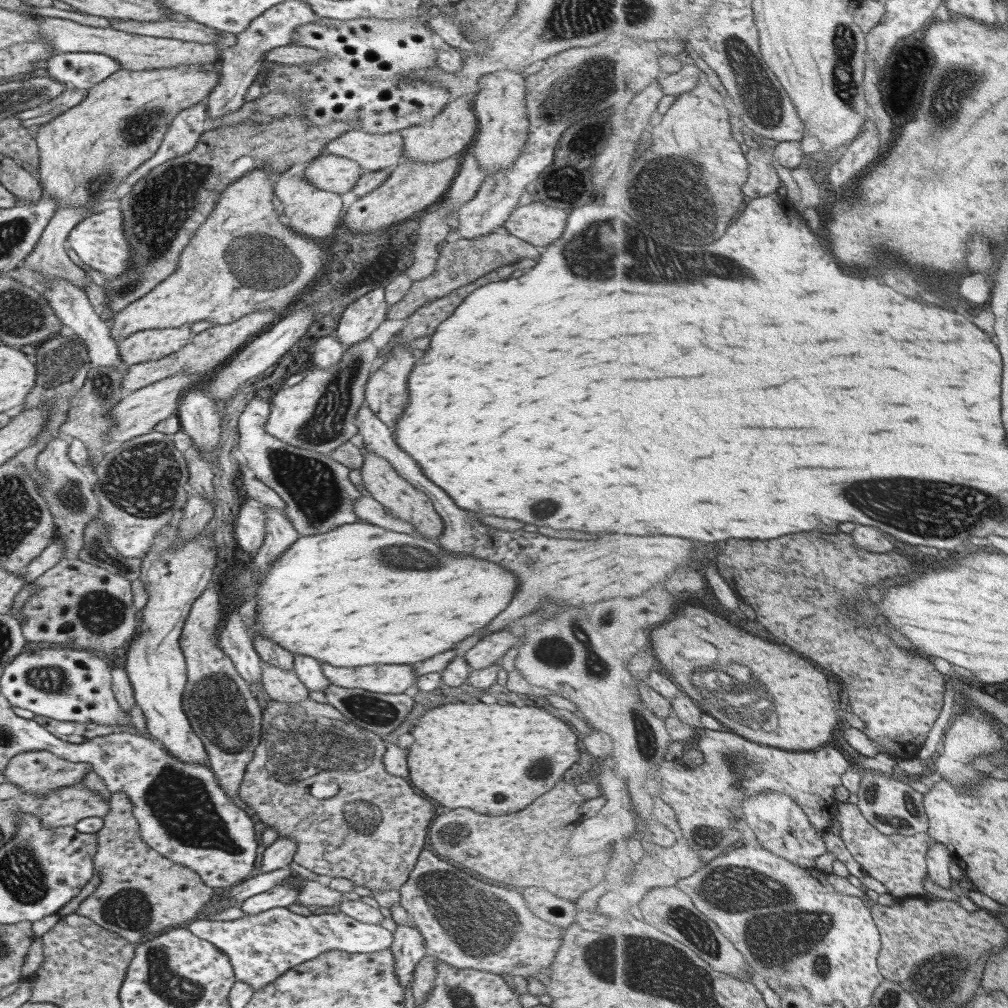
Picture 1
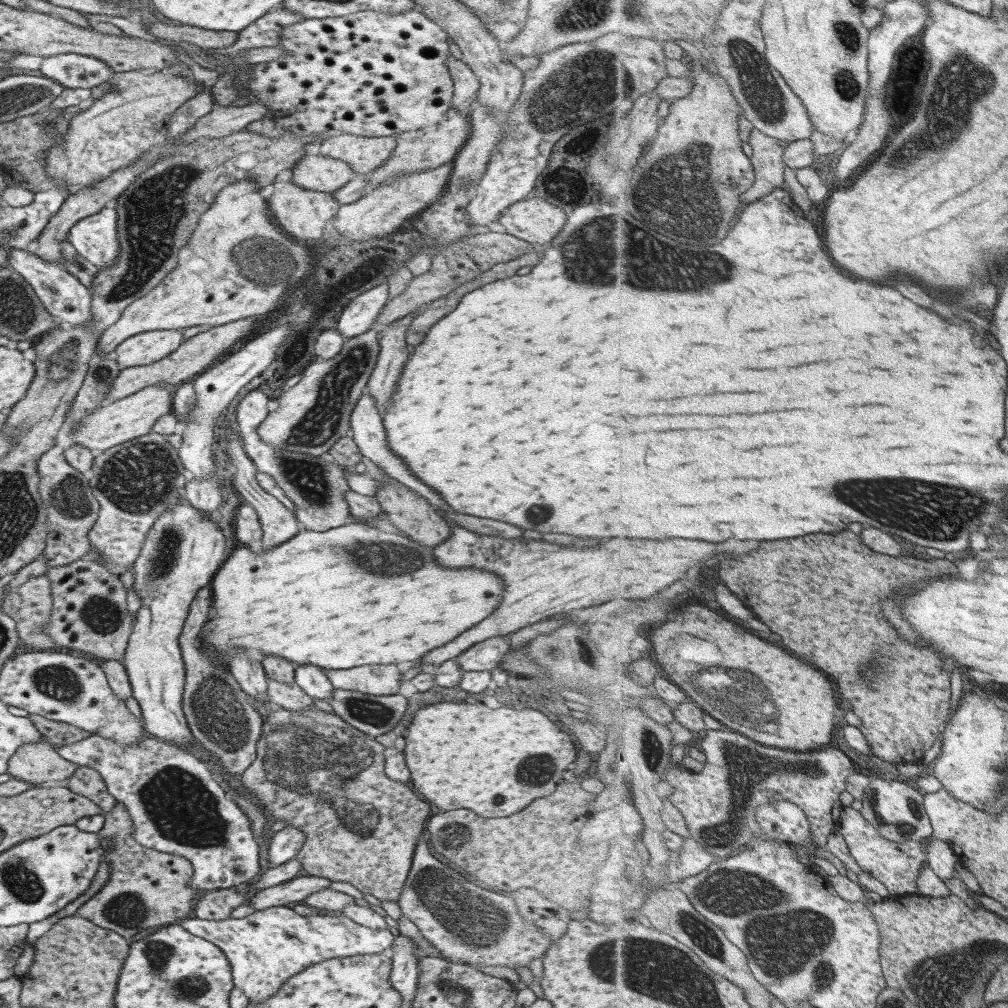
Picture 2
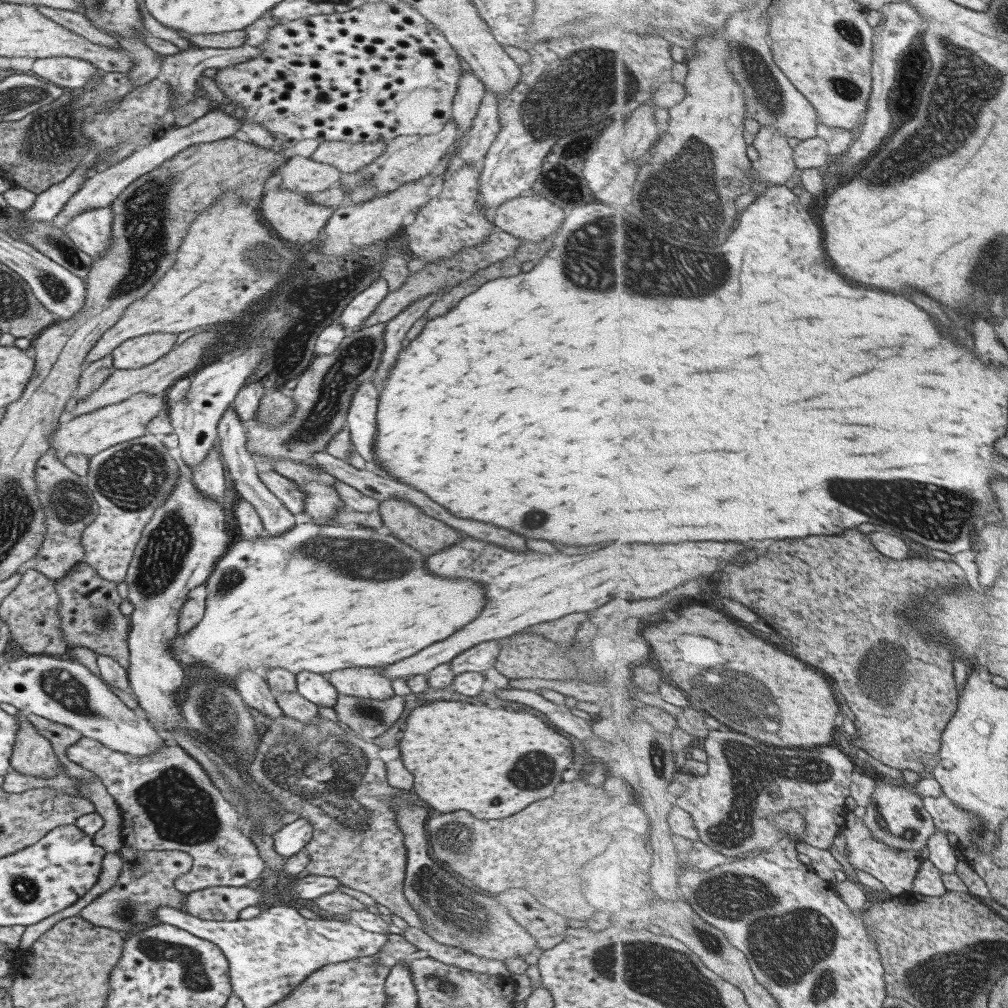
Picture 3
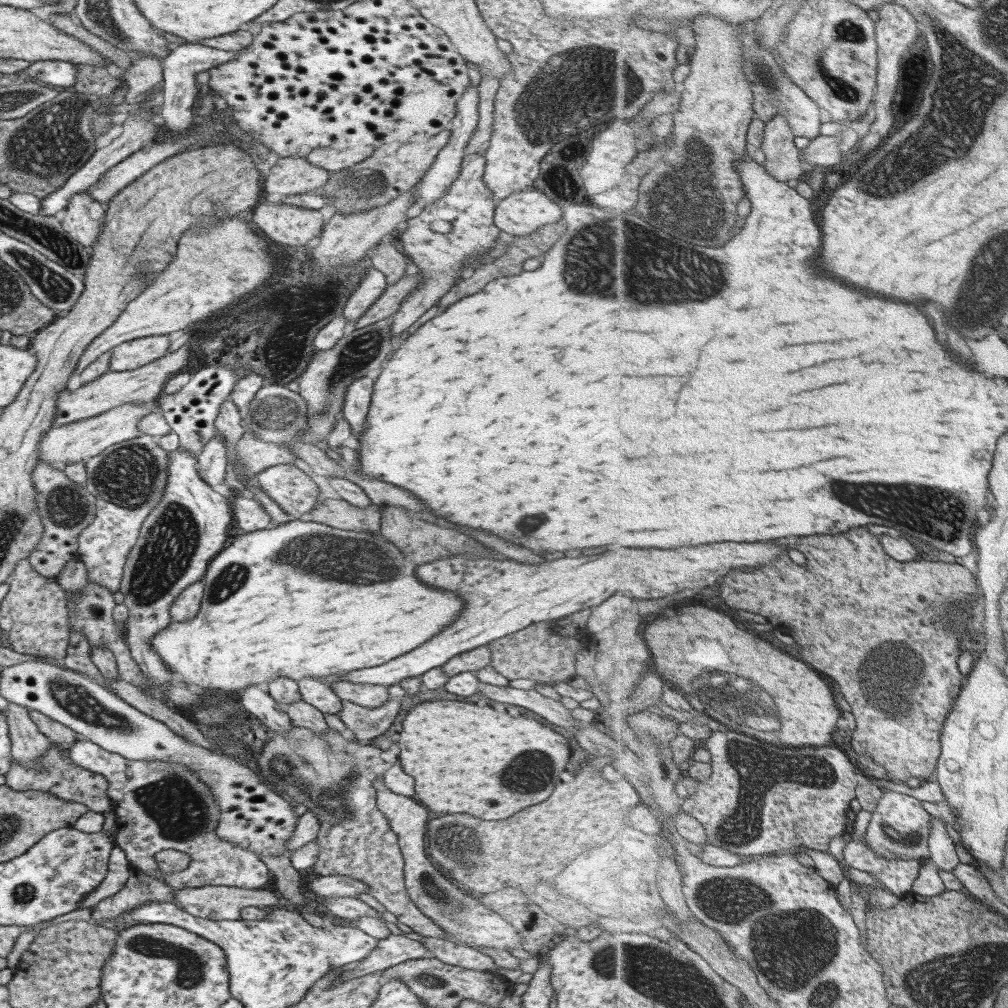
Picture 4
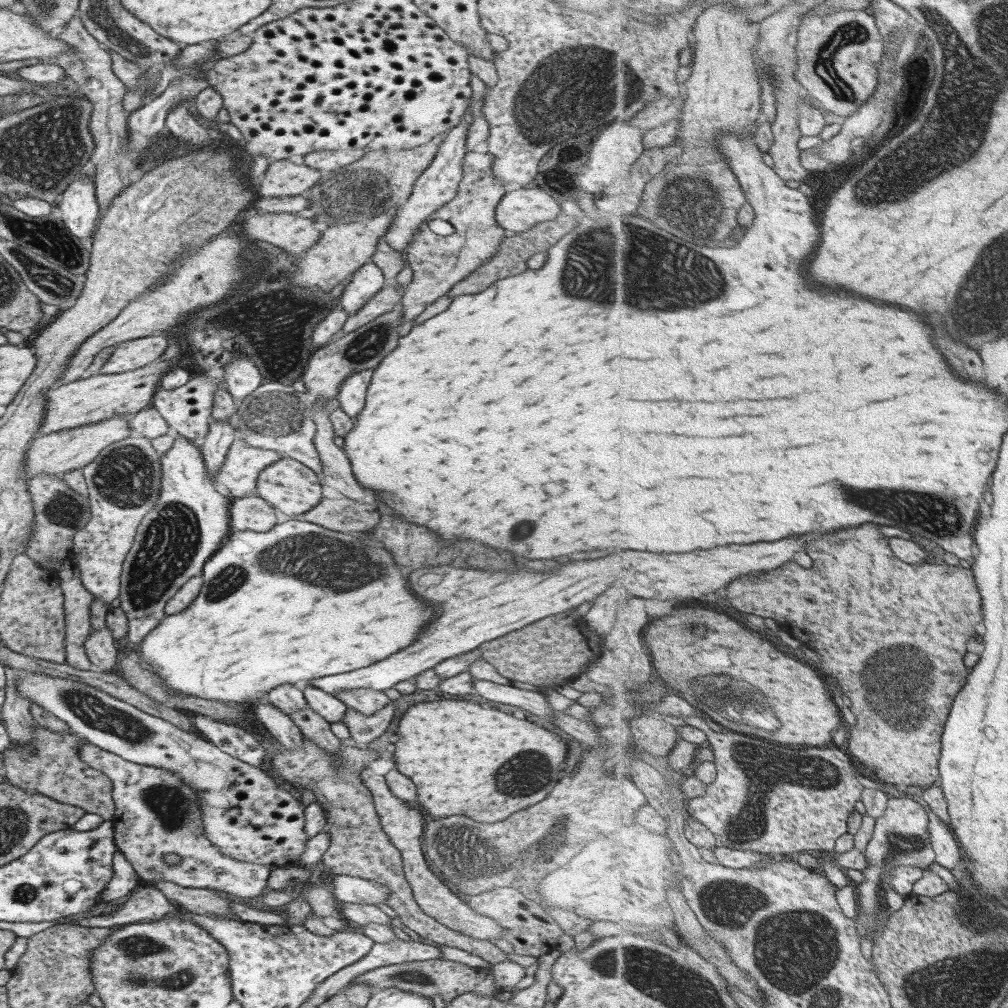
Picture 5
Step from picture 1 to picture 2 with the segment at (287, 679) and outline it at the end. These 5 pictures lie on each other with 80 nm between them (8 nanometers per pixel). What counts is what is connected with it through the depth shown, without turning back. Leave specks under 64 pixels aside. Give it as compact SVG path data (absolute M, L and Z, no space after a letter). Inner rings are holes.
M267 678L267 680L266 693L272 706L305 714L306 709L312 705L312 698L307 696L295 682L285 684L272 678Z

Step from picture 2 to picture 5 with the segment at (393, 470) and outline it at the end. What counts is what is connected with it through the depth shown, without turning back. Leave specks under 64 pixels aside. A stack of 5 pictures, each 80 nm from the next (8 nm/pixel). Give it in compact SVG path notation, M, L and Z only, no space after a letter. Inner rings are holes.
M371 369L353 373L347 376L345 382L341 382L341 386L339 386L339 392L336 394L338 408L347 413L352 420L364 405L371 373Z

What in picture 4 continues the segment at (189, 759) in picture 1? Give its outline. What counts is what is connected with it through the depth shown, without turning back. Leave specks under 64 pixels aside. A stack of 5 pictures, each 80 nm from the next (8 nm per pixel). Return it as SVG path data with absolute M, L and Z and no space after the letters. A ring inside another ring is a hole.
M181 448L168 453L163 494L138 530L135 544L126 556L118 588L128 614L123 624L124 642L146 678L146 684L139 686L139 690L152 700L158 699L155 694L159 685L174 682L176 678L150 649L150 638L171 623L171 603L186 586L201 580L206 563L229 540L225 528L231 522L231 514L225 500L199 476L195 456Z

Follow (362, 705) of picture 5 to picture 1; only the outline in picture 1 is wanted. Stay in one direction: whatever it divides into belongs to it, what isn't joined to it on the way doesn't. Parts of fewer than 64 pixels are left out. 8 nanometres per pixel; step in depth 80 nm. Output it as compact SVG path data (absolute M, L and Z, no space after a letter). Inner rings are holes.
M321 664L322 675L335 686L360 688L377 694L399 694L414 691L415 679L411 666L399 664L371 664L357 668L343 668Z

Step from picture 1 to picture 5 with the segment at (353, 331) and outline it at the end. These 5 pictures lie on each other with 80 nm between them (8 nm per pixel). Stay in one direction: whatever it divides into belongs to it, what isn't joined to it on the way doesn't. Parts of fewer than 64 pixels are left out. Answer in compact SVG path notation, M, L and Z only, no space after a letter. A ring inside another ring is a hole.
M370 261L359 267L349 280L339 297L339 304L348 316L359 311L370 296L385 286L381 270Z

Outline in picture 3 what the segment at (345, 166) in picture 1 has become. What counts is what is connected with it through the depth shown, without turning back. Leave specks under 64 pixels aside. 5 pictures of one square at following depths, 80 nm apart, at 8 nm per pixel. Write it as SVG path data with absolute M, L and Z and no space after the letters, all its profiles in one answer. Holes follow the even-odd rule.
M298 155L287 157L273 172L281 178L279 188L297 193L316 193L338 184L340 170Z

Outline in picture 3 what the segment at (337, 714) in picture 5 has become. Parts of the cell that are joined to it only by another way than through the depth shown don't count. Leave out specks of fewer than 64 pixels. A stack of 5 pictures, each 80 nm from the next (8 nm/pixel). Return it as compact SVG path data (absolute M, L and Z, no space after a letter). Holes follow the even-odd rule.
M299 672L295 674L296 691L305 700L316 705L332 707L336 701L337 692L326 676L314 672Z

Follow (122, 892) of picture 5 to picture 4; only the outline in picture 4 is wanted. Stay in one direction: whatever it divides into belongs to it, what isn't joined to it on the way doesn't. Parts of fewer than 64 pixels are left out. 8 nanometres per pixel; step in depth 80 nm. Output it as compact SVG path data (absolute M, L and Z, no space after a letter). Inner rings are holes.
M112 848L107 858L107 871L103 880L95 890L86 894L78 908L90 908L104 898L119 892L129 878L129 868L124 852L119 848Z

